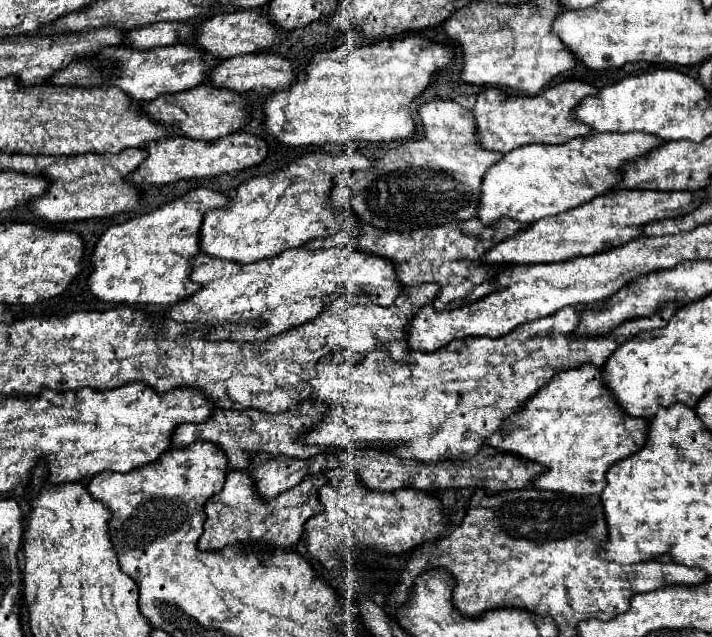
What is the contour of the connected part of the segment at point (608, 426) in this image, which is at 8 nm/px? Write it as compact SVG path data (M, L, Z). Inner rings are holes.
M582 364L580 368L570 368L556 374L546 388L530 398L530 402L522 410L512 414L502 424L502 428L492 438L488 438L488 446L546 466L548 472L540 474L540 478L534 480L534 488L566 494L602 494L608 468L618 460L642 450L646 438L648 422L644 418L630 418L630 414L626 414L626 410L618 406L618 402L614 400L614 396L610 396L610 390L606 388L602 368L594 364Z

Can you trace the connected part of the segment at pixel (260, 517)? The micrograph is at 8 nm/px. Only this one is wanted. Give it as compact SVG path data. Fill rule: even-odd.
M234 470L226 476L224 488L214 494L206 506L206 522L204 534L200 538L200 550L220 550L228 544L260 544L274 548L290 548L300 542L304 532L304 522L308 518L320 514L324 508L318 498L320 486L327 483L322 475L306 476L298 486L274 496L270 502L264 500L256 490L254 482L246 472Z

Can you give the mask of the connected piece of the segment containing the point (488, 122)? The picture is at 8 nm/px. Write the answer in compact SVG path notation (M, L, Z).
M562 82L556 84L540 94L506 94L500 88L484 90L474 106L476 126L478 126L478 142L486 150L496 152L510 152L524 144L564 144L572 138L590 134L590 126L574 120L574 108L580 104L582 98L588 94L596 94L598 88L586 82Z

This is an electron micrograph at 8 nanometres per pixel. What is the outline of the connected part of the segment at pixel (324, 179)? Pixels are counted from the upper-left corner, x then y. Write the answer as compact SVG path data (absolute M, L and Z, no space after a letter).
M314 152L294 160L290 166L278 172L250 178L238 188L238 194L230 200L228 208L206 212L200 248L214 258L218 256L222 260L248 264L264 258L274 258L288 248L298 248L310 240L324 238L346 226L350 220L356 220L352 212L348 214L332 210L330 190L334 178L340 172L370 166L372 160L358 152L344 152L334 158L324 152Z

